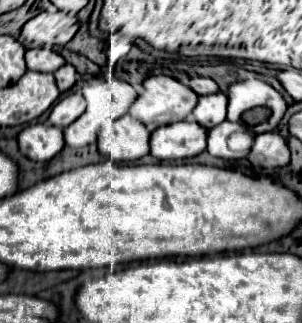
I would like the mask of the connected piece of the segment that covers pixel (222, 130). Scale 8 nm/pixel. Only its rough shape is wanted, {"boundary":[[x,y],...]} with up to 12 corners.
{"boundary":[[222,122],[208,130],[208,152],[216,158],[236,160],[244,152],[232,152],[226,140],[244,130],[234,122]]}

